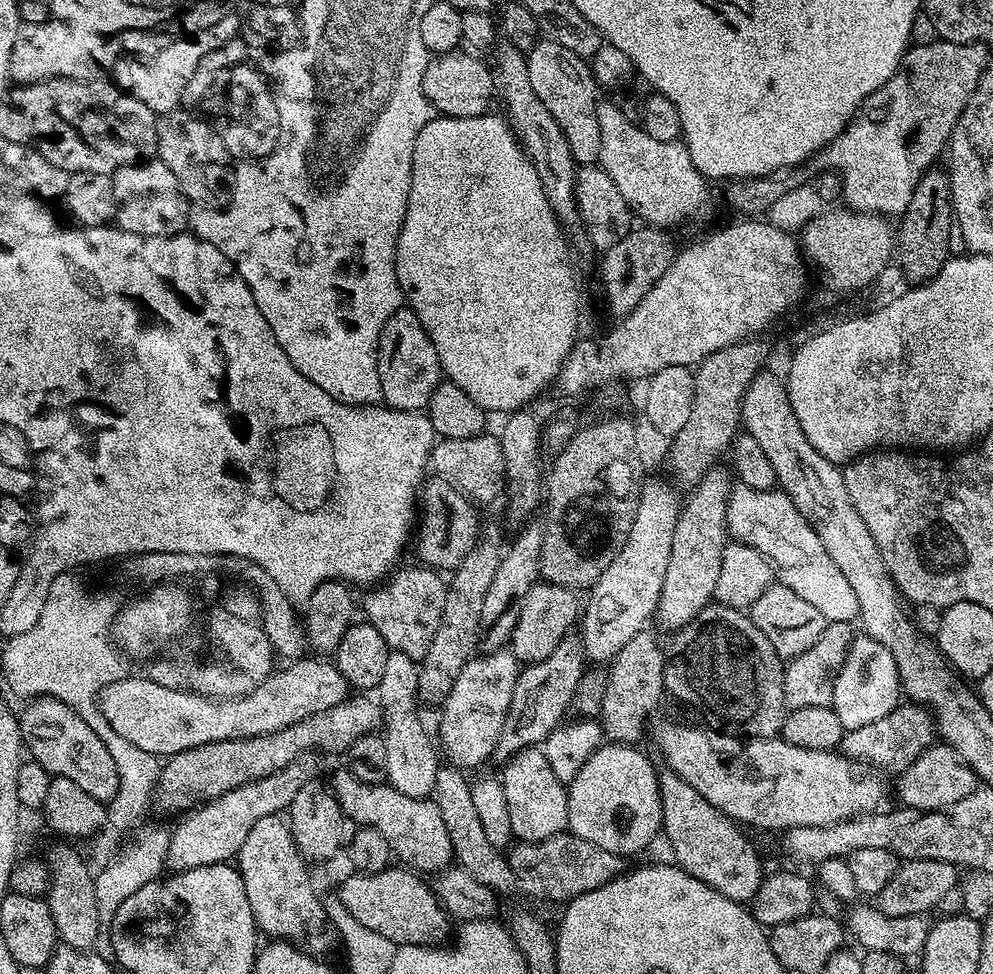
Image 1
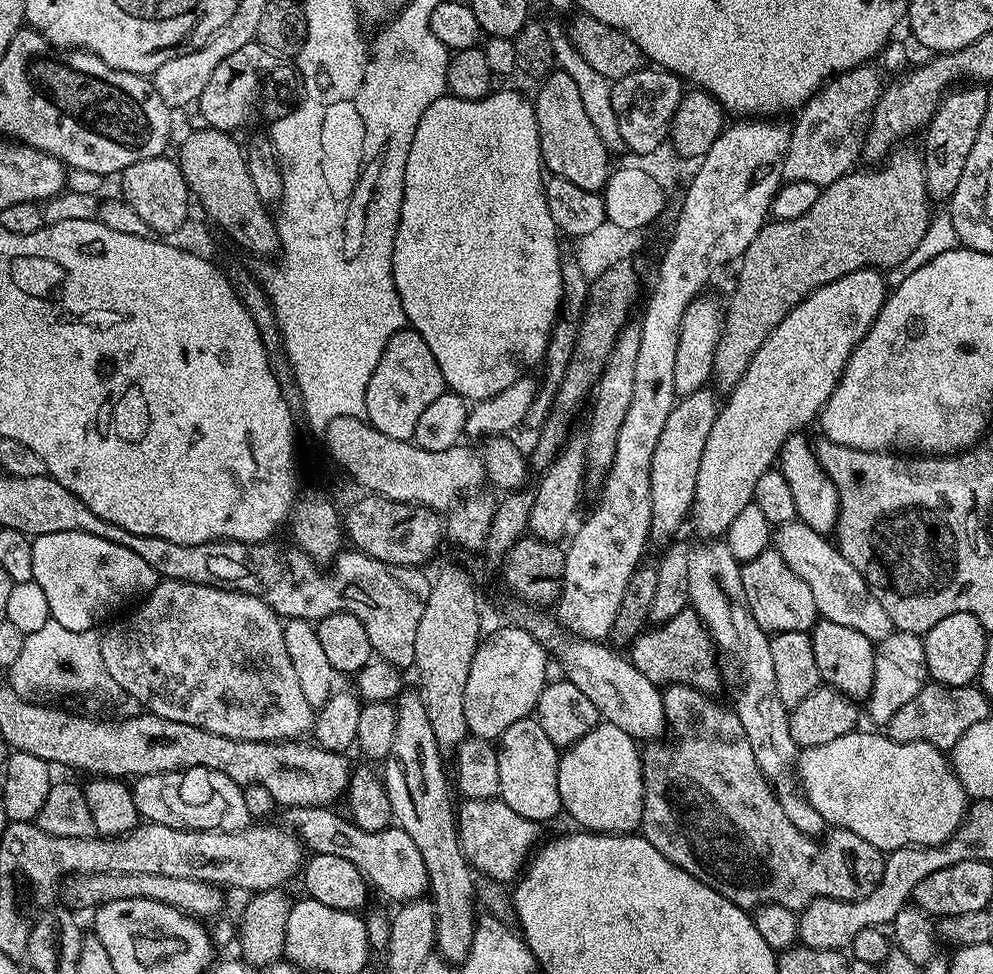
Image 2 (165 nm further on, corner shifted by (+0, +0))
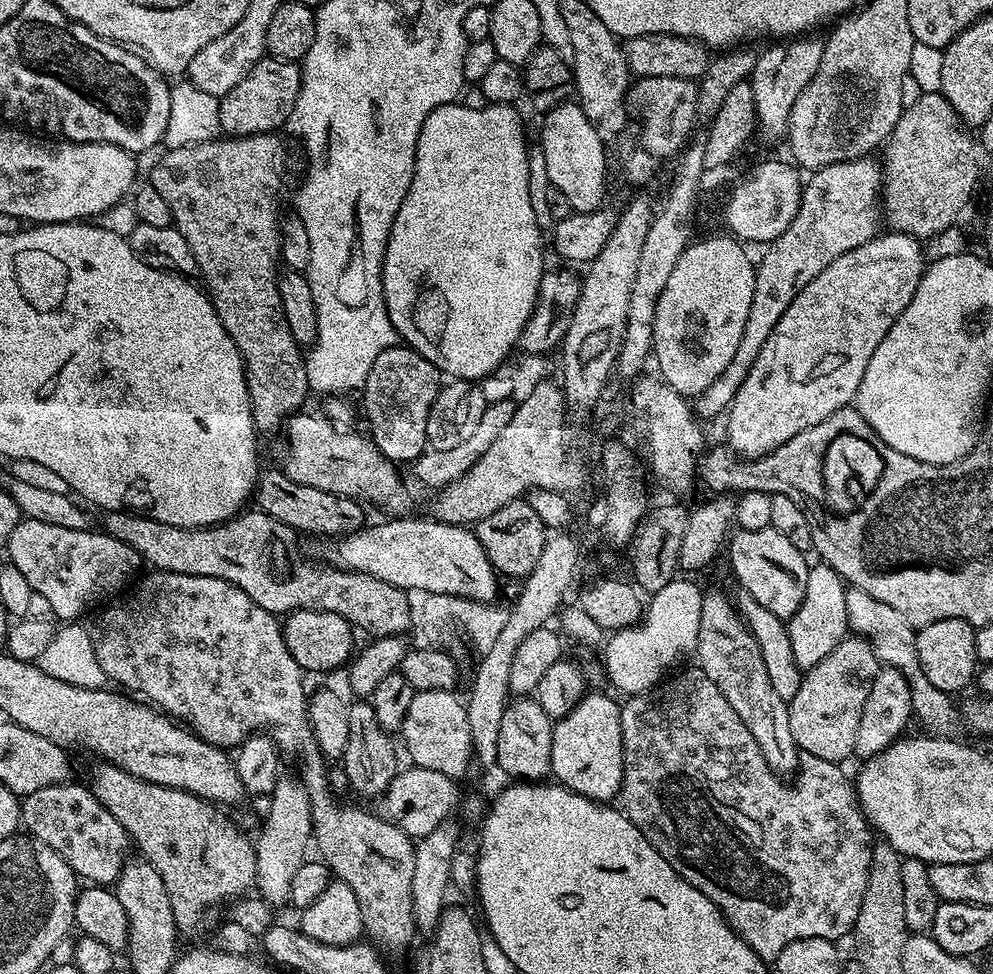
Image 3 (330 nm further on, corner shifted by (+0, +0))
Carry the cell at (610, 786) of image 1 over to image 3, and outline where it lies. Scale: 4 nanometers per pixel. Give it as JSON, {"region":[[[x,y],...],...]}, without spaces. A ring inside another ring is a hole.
{"region":[[[589,691],[552,730],[551,775],[571,792],[587,800],[612,802],[620,795],[624,763],[622,762],[621,705],[604,692]]]}

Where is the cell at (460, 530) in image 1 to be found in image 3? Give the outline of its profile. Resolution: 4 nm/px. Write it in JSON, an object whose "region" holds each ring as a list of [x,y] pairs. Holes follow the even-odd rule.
{"region":[[[279,467],[269,472],[261,471],[256,481],[254,504],[259,511],[273,516],[286,526],[295,528],[297,533],[314,532],[324,536],[343,538],[365,527],[365,505],[351,496],[339,496],[326,490],[314,490],[314,486],[299,484],[289,478]]]}

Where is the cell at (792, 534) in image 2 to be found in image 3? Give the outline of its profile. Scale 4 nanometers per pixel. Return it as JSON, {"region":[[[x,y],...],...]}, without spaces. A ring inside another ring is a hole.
{"region":[[[849,587],[845,591],[846,618],[848,627],[857,636],[864,637],[868,645],[874,650],[874,654],[880,660],[881,665],[896,668],[906,678],[910,686],[910,702],[912,703],[913,717],[918,721],[925,733],[933,736],[951,737],[952,732],[958,728],[958,708],[952,705],[953,697],[949,693],[938,690],[938,686],[930,683],[930,678],[924,676],[922,666],[918,662],[918,650],[916,649],[917,629],[902,618],[886,602],[878,602],[878,598],[870,598],[862,590]]]}

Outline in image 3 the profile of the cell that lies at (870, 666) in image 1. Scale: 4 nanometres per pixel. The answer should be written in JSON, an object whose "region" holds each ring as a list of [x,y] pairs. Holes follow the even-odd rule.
{"region":[[[816,562],[808,569],[806,578],[806,598],[802,598],[802,606],[786,623],[790,634],[790,647],[794,650],[794,662],[802,670],[818,666],[834,646],[838,646],[849,635],[846,618],[845,583],[840,575],[823,562]]]}

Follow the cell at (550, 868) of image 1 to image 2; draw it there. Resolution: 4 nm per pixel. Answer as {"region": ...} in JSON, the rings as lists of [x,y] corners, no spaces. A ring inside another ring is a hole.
{"region":[[[499,798],[465,799],[463,803],[454,816],[462,854],[479,875],[481,872],[481,877],[497,882],[515,881],[533,855],[534,849],[541,843],[541,825],[530,818],[522,818],[522,814],[514,814],[514,810],[510,810],[510,806],[506,806],[506,802]]]}

